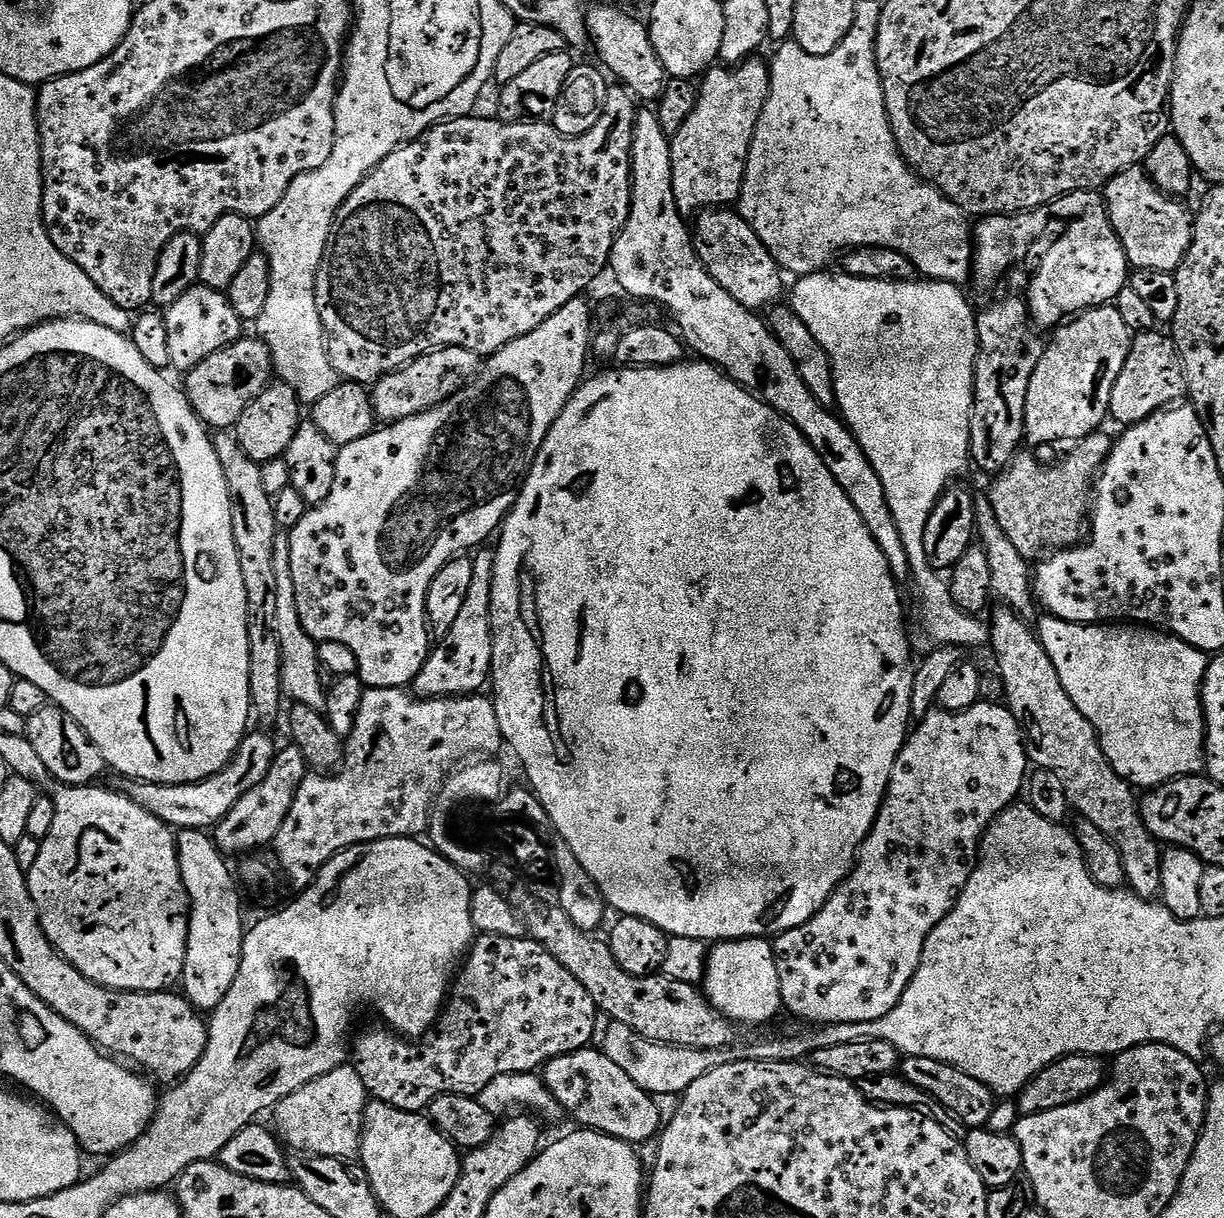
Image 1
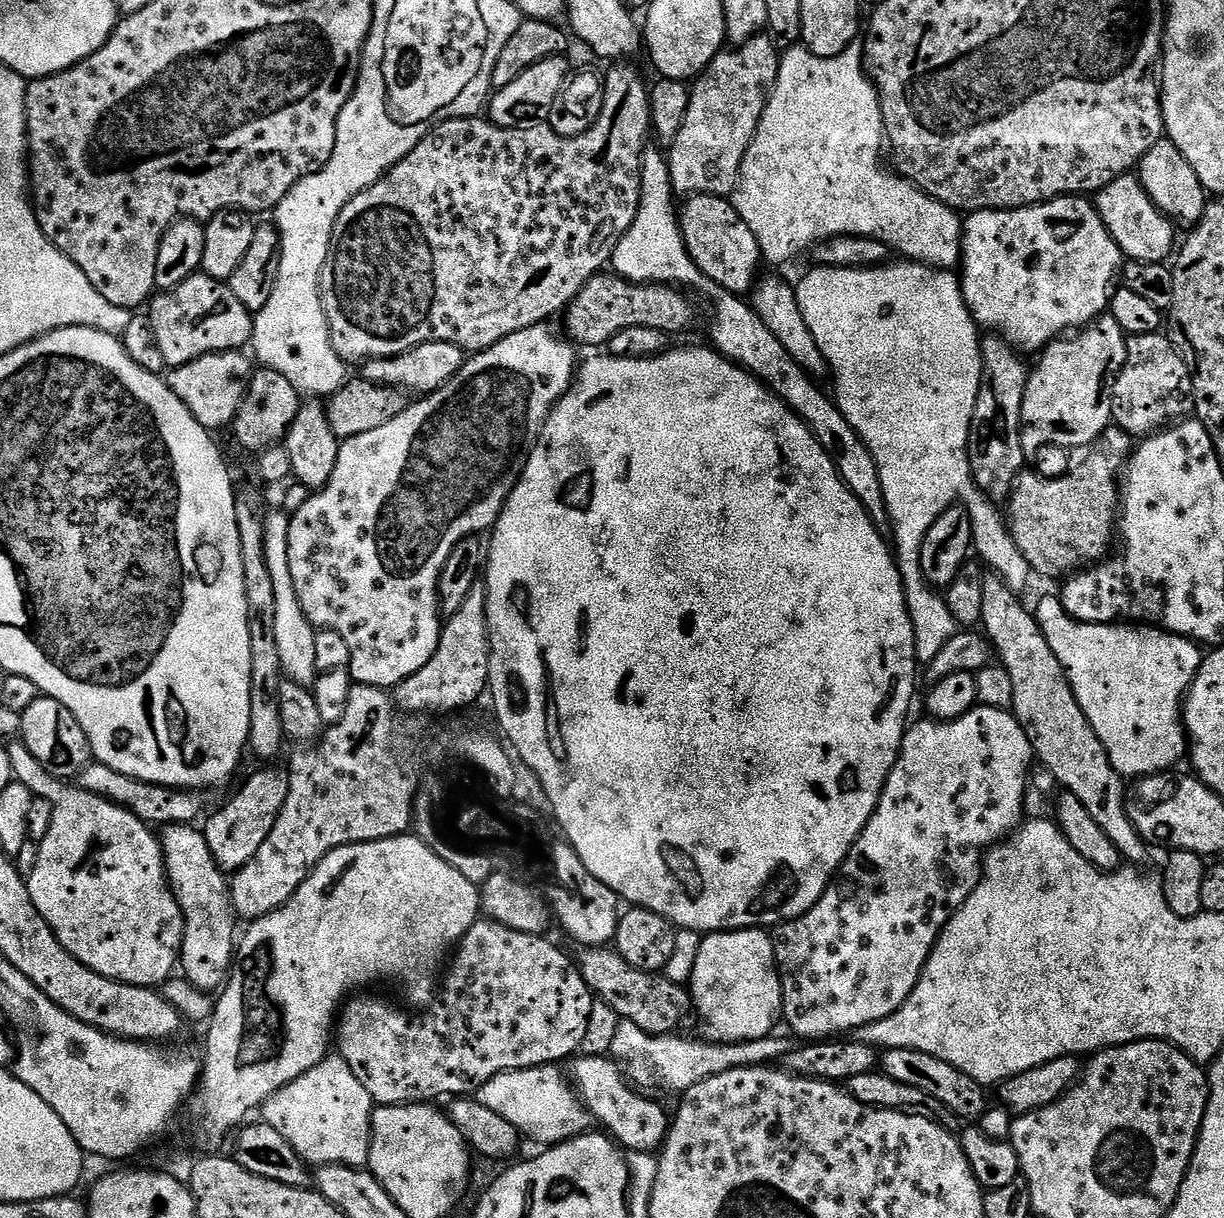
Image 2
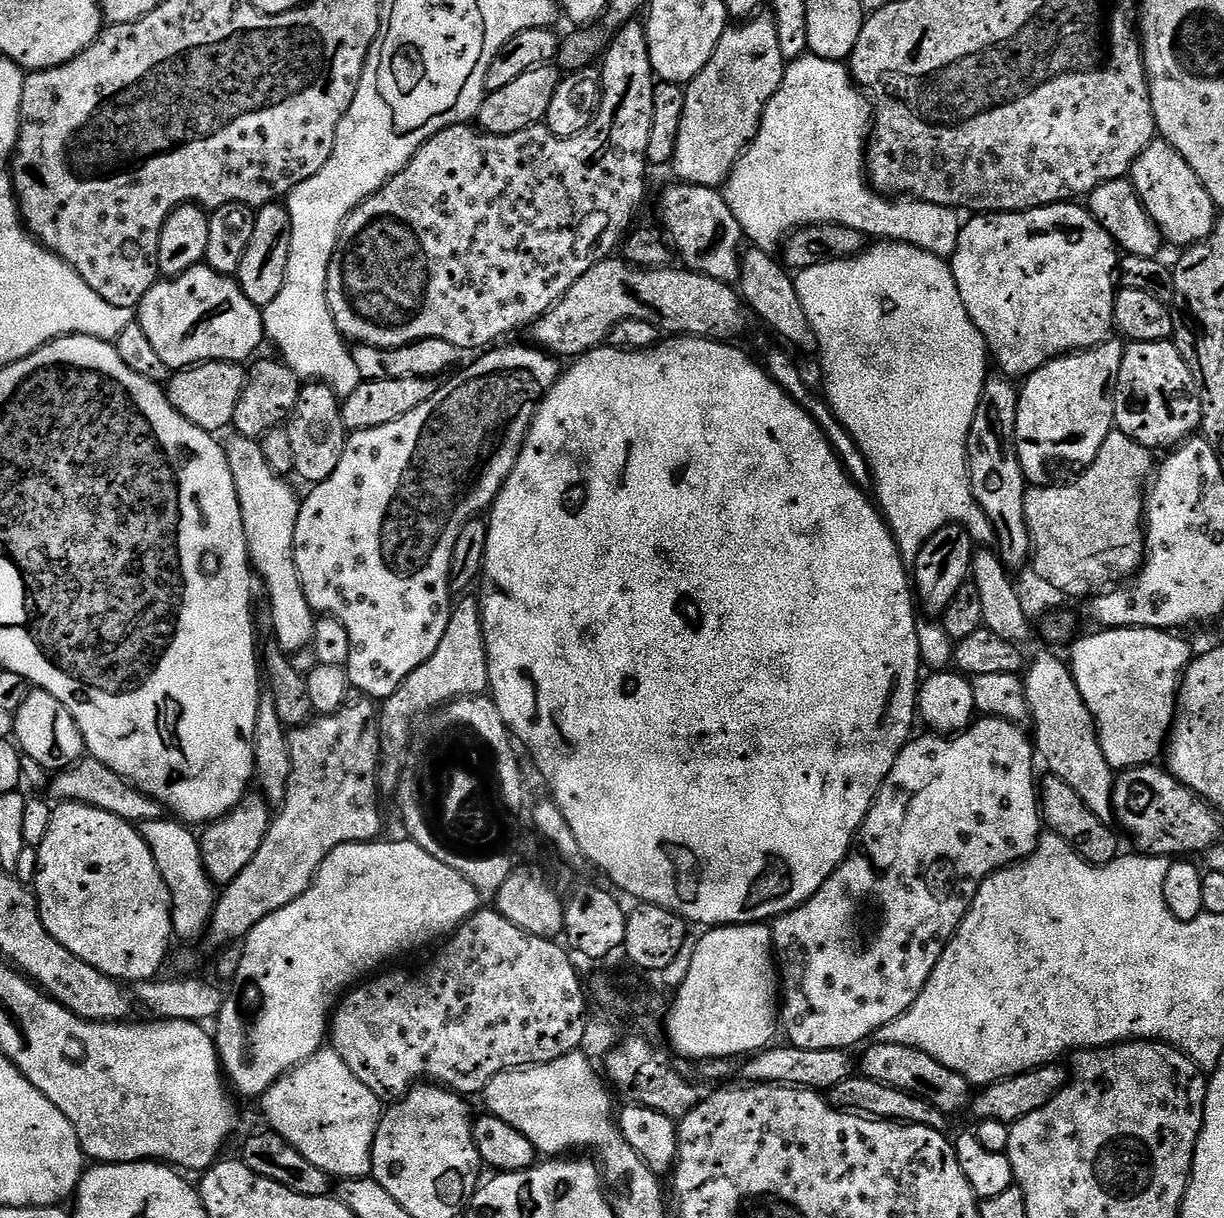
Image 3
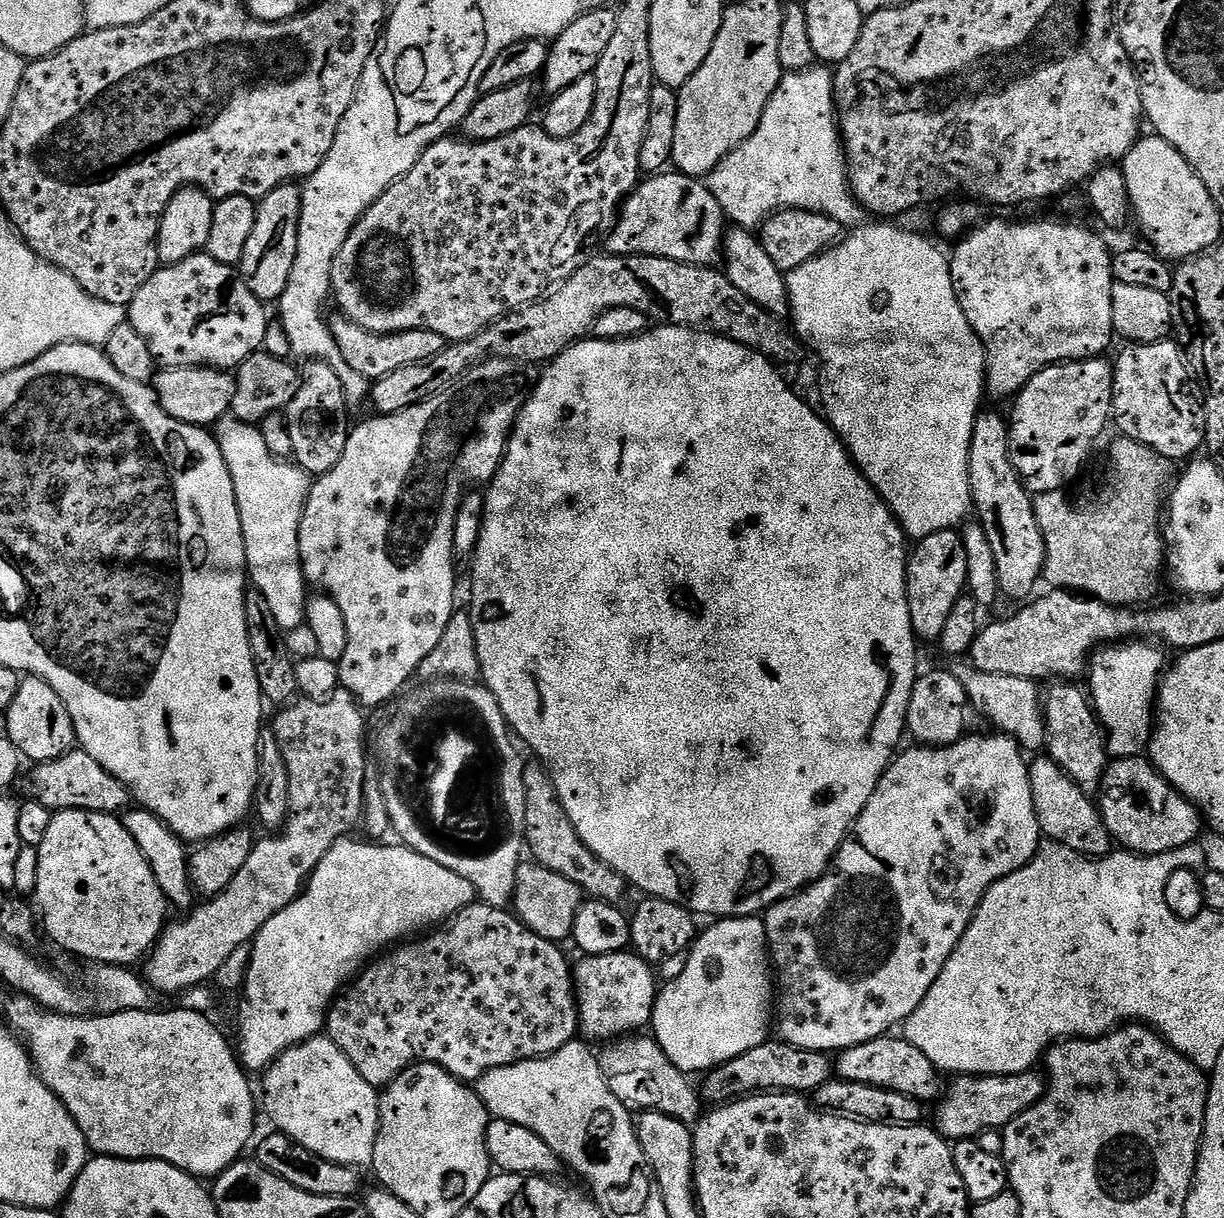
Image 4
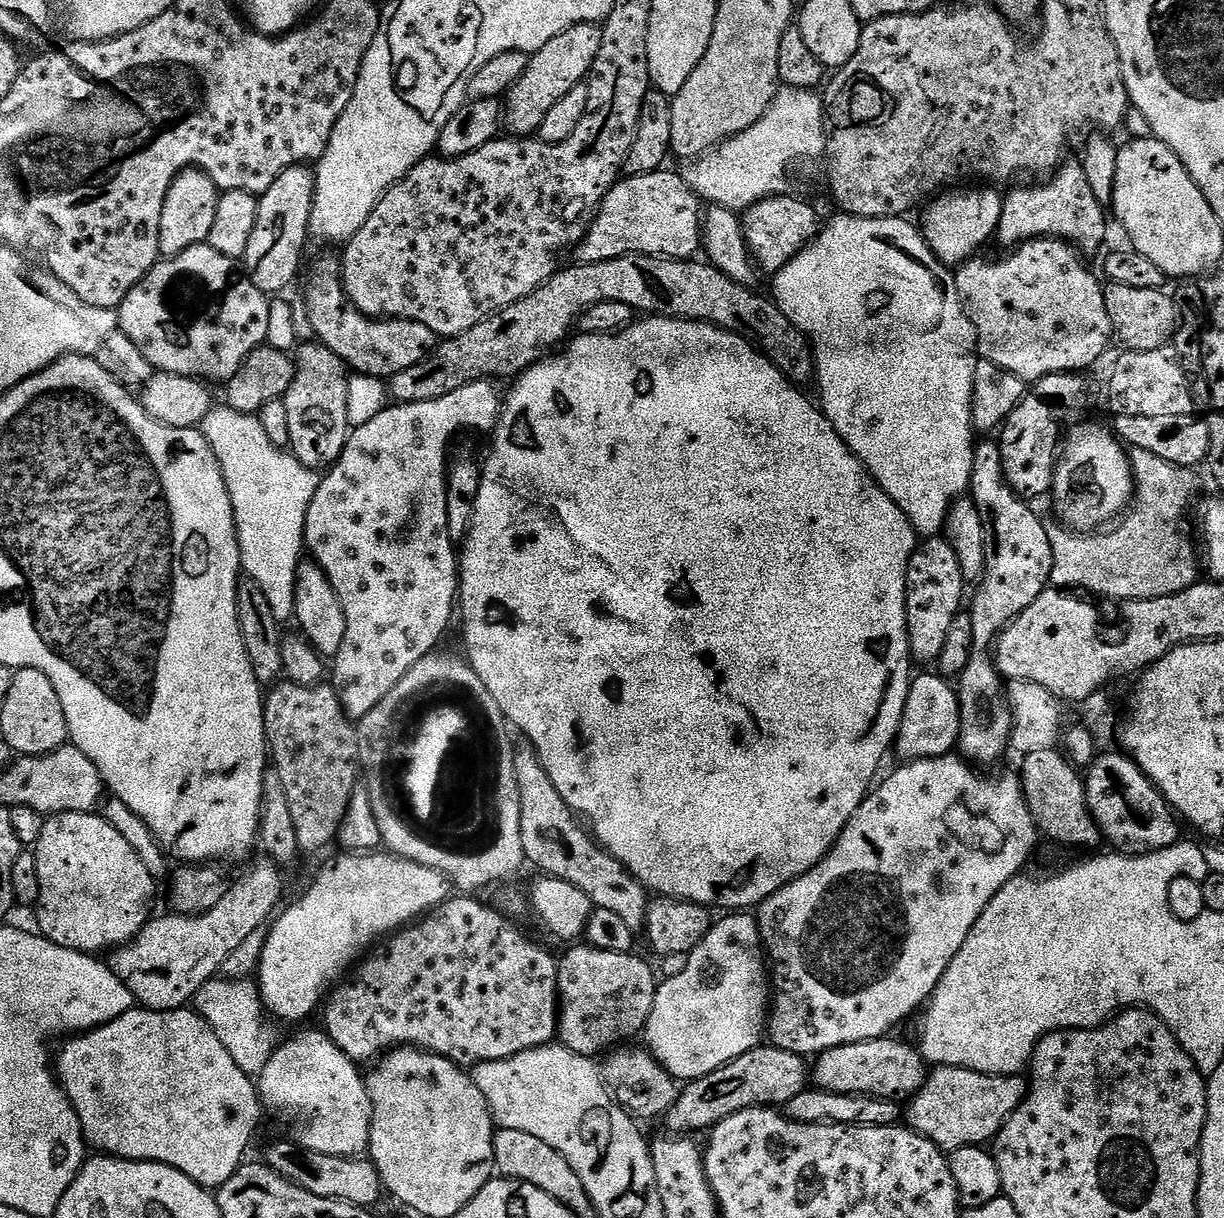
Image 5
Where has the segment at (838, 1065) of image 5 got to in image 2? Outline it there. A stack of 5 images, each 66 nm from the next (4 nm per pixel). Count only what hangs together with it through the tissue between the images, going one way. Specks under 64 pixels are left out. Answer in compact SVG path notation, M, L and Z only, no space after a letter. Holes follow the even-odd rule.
M889 1048L882 1056L882 1070L894 1082L902 1082L905 1086L915 1086L916 1089L930 1094L930 1098L938 1098L942 1106L946 1106L955 1116L964 1122L976 1122L988 1108L988 1096L985 1085L974 1082L970 1074L962 1074L950 1062L942 1062L942 1058L934 1058L934 1054L922 1054L922 1050L913 1048Z

